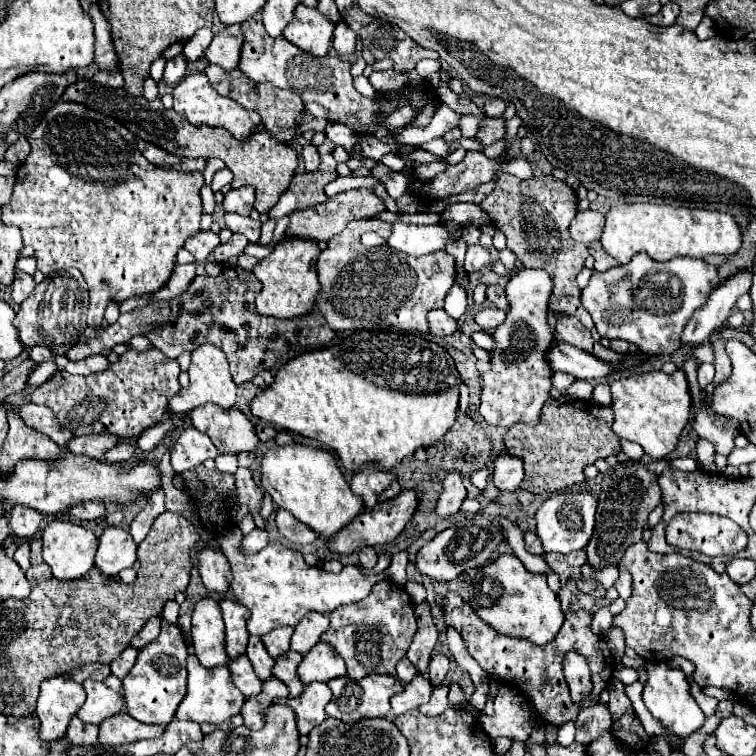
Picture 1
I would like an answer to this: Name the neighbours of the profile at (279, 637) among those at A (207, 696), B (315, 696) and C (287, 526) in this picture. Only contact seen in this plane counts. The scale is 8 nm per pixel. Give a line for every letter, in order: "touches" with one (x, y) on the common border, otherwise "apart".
A: apart
B: apart
C: apart

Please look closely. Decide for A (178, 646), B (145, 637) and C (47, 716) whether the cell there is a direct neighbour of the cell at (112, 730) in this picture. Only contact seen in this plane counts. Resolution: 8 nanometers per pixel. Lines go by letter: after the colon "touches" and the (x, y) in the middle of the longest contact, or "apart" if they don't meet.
A: touches (143, 722)
B: apart
C: apart

